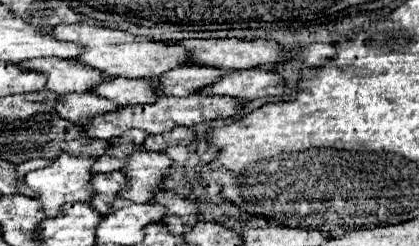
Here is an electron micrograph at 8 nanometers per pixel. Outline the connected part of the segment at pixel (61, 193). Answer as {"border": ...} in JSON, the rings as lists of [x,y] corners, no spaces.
{"border":[[[60,155],[54,165],[38,169],[38,171],[30,171],[26,175],[28,187],[38,193],[38,201],[42,203],[44,213],[48,217],[58,215],[58,211],[62,211],[62,207],[66,203],[88,201],[88,199],[94,197],[94,189],[90,187],[94,161],[96,161],[96,157],[92,157],[92,155]]]}

